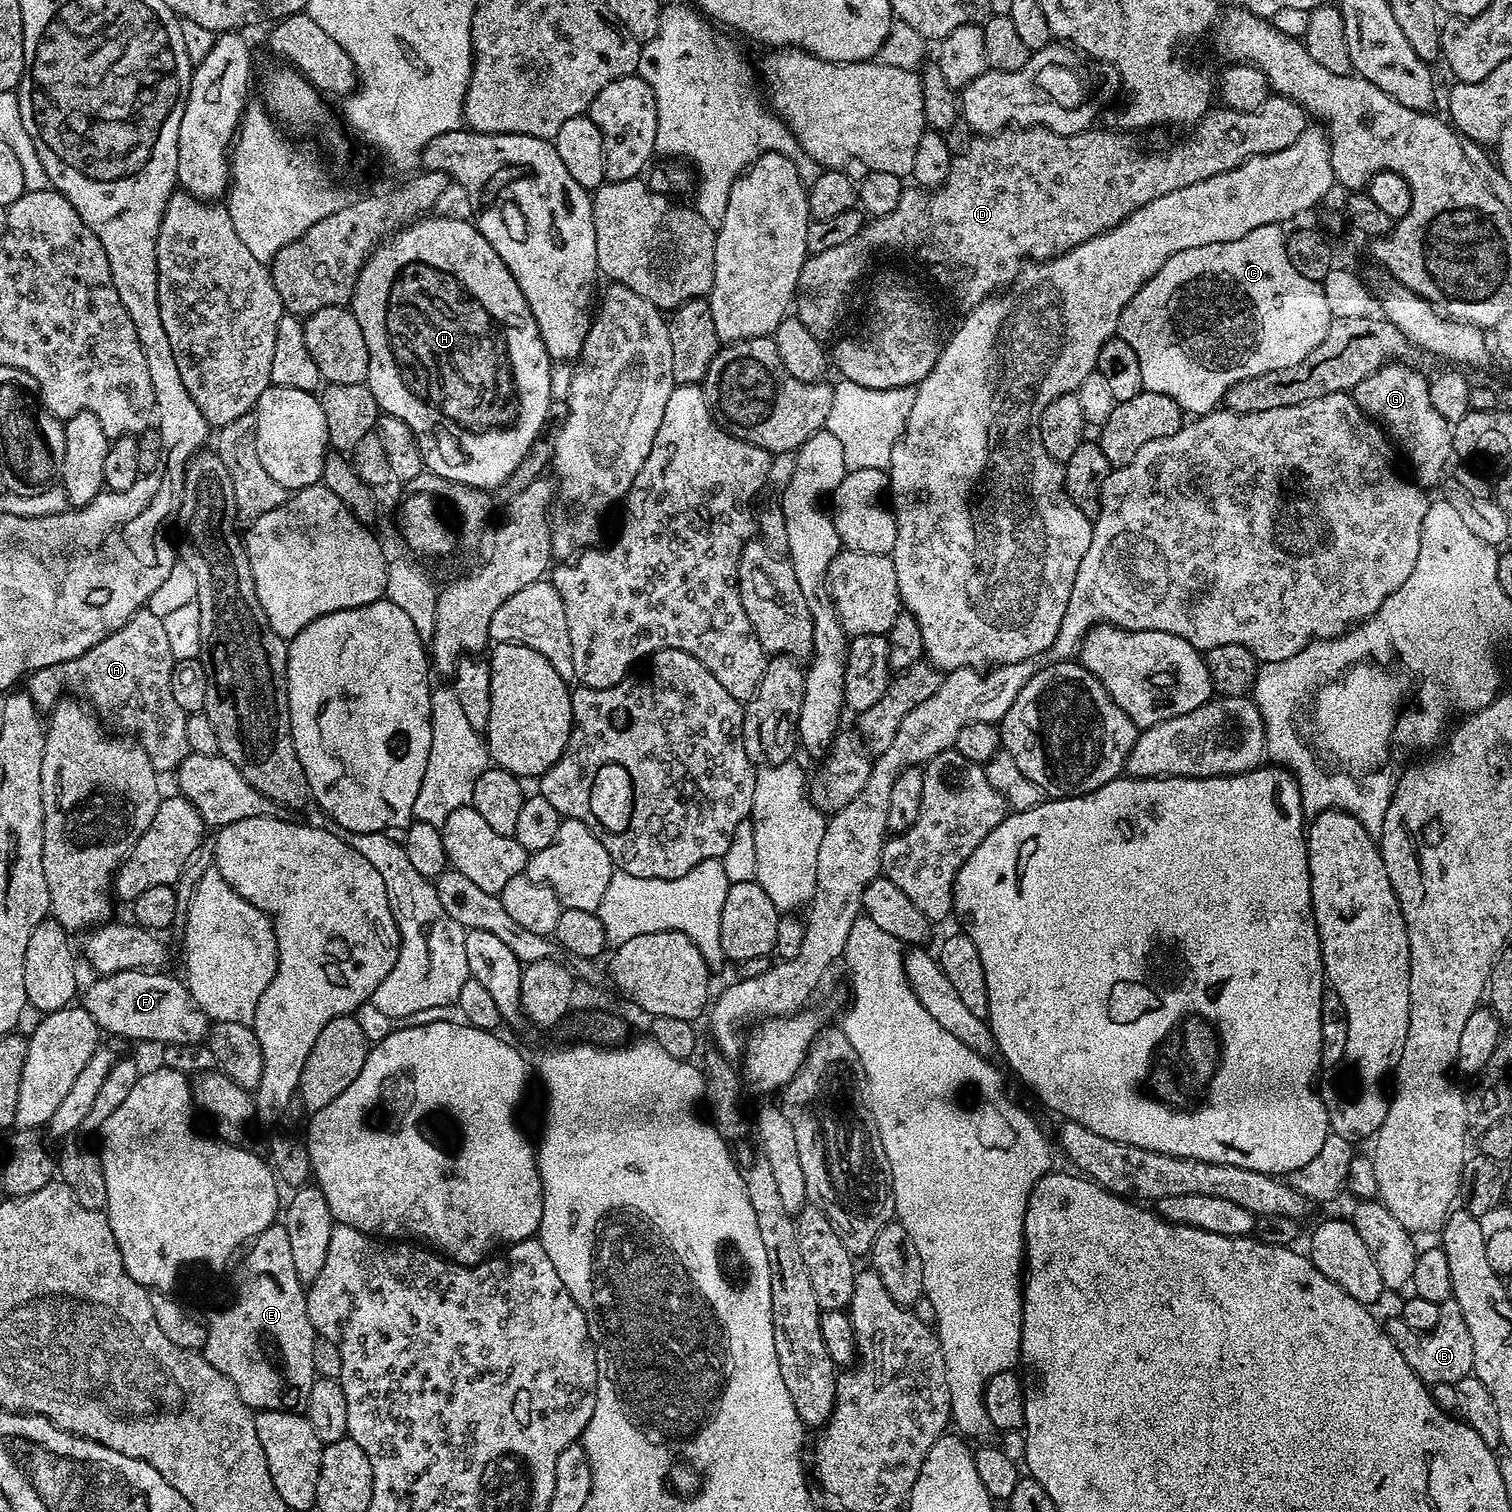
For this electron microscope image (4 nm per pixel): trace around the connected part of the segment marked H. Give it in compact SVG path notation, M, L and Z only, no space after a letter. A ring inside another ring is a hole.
M428 214L399 229L391 238L385 239L362 266L350 307L362 326L362 338L366 338L368 389L374 394L376 405L383 415L402 418L402 422L410 426L424 459L425 469L455 484L465 484L468 488L481 490L493 490L492 488L498 487L503 480L510 479L512 471L523 462L524 456L532 448L532 443L539 438L540 431L548 420L548 407L553 407L550 378L554 362L548 357L540 331L534 322L534 314L530 314L530 306L522 290L518 290L514 274L510 274L506 262L498 258L494 246L490 246L490 242L482 238L475 223L459 216Z

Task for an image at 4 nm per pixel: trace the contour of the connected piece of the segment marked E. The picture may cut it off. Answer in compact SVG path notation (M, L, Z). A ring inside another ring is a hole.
M283 1223L271 1224L254 1237L240 1276L244 1281L236 1292L232 1304L221 1312L207 1317L208 1337L202 1354L238 1390L242 1402L253 1410L279 1410L281 1412L300 1412L307 1409L310 1386L318 1379L314 1370L314 1342L317 1335L312 1331L312 1323L306 1310L306 1288L300 1283L298 1270L294 1270L294 1257L290 1254L290 1238L286 1235Z

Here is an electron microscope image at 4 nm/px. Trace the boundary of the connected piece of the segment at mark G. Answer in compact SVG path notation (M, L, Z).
M1389 362L1374 375L1358 382L1358 386L1350 393L1355 404L1382 426L1398 448L1400 443L1405 458L1416 467L1415 479L1421 485L1438 479L1440 471L1447 466L1448 459L1453 459L1454 456L1452 428L1448 420L1442 418L1438 410L1434 410L1430 402L1429 383L1429 377L1424 377L1418 369L1411 368L1408 362Z

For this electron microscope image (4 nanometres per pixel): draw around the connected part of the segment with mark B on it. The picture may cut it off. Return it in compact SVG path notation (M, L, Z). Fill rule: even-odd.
M1445 1300L1440 1305L1438 1326L1428 1332L1410 1330L1410 1326L1398 1318L1387 1321L1386 1331L1394 1346L1398 1346L1398 1354L1406 1358L1410 1370L1414 1370L1425 1384L1456 1385L1462 1378L1473 1375L1474 1342L1470 1338L1470 1326L1466 1326L1466 1318L1462 1318L1462 1306L1458 1306L1456 1300Z

